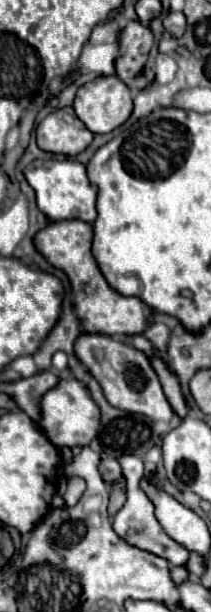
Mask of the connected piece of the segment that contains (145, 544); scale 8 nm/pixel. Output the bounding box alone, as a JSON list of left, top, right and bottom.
[114,455,188,567]

